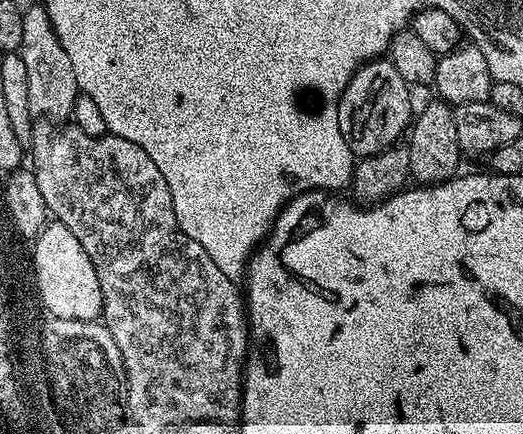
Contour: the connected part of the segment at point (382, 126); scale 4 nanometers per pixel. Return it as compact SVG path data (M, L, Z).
M379 57L362 64L342 91L342 99L338 102L338 124L344 141L348 141L348 149L355 157L375 155L386 147L395 146L398 139L407 134L412 123L410 111L411 88L396 73L389 58Z

